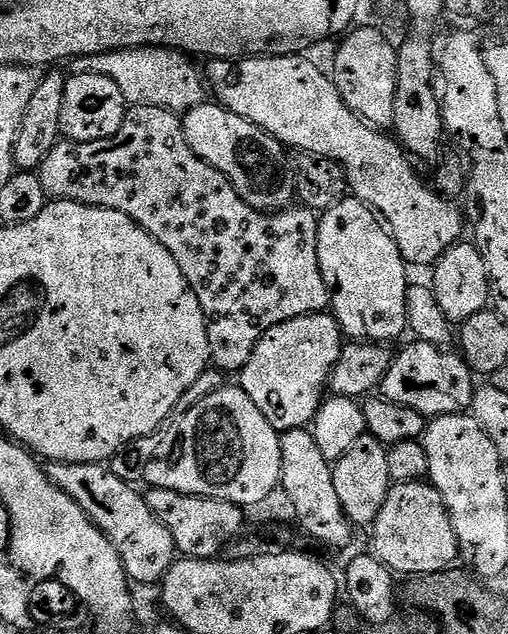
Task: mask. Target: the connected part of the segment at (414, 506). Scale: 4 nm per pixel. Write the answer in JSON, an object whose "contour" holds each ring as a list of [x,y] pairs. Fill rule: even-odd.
{"contour":[[[428,480],[395,483],[392,489],[388,491],[386,504],[382,504],[382,512],[378,512],[376,521],[372,523],[370,533],[372,533],[371,553],[396,576],[400,576],[400,574],[419,576],[421,574],[442,572],[455,563],[452,561],[457,561],[460,553],[460,545],[454,532],[452,515],[448,513],[446,504],[437,492],[436,487]]]}

